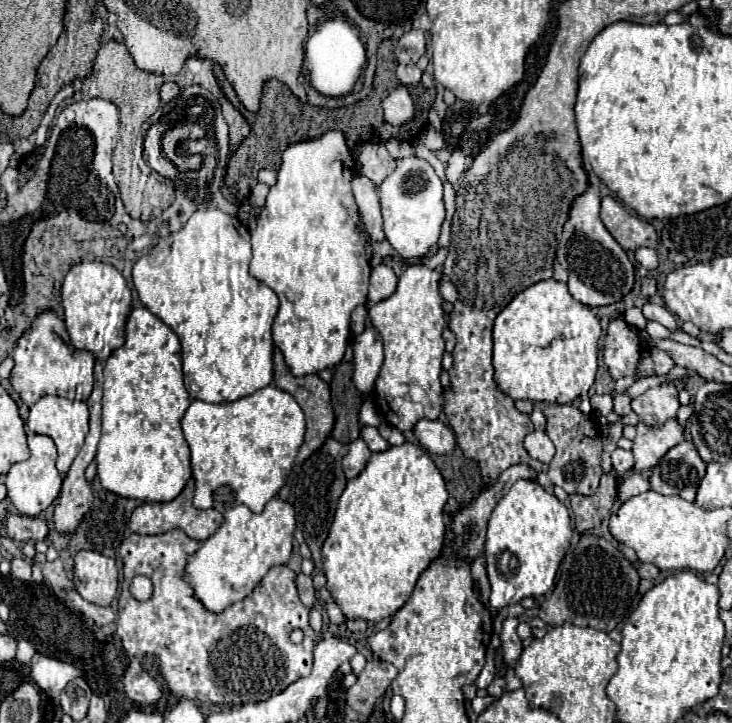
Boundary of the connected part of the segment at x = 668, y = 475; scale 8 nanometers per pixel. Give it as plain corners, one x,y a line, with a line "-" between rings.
692,441
672,447
650,473
650,487
660,495
680,495
694,501
696,489
706,475
706,463
700,459

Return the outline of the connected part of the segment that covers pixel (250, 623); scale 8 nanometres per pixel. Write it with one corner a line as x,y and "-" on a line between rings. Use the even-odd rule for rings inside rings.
172,529
162,535
132,533
120,545
120,557
124,563
124,583
118,599
116,633
120,635
122,647
130,661
122,683
126,697
140,707
152,705
160,697
164,697
160,679
166,681
168,693
184,699
194,699
198,703
210,701
216,705
244,705
270,699
272,695
278,695
288,685
292,685
300,677
310,675
312,671
312,651
316,643
316,633
308,625
308,609
298,599
294,585
296,573
286,565
272,567
248,597
232,603
222,613
212,613
206,611
206,607
196,599
194,589
184,581
188,557
194,555
198,547
200,541
188,537
180,529
-
134,575
148,575
152,579
154,595
150,601
142,603
130,595
128,585
-
292,629
304,631
304,641
300,645
294,645
290,641

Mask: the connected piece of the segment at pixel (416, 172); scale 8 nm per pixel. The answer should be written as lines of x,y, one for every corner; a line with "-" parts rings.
404,157
396,161
394,171
380,185
380,203
384,233
390,245
402,257
424,257
438,243
440,227
446,217
442,199
442,181
432,165
420,157

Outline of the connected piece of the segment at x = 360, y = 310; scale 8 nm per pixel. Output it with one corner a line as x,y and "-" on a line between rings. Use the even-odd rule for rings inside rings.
358,305
352,311
352,321
350,321
350,329
354,335
360,335
366,327
366,317
368,317
368,307
366,305

